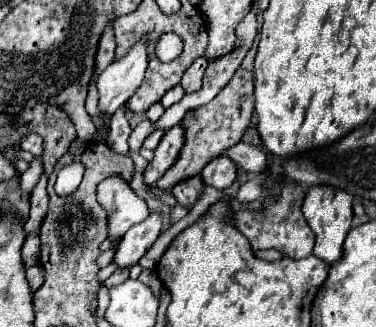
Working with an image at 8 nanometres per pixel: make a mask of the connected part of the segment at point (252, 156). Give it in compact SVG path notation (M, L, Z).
M238 142L234 148L226 150L226 156L230 160L234 160L240 168L244 168L246 172L254 172L254 174L260 174L264 168L266 168L266 152L256 148L256 146L250 146L248 142Z

